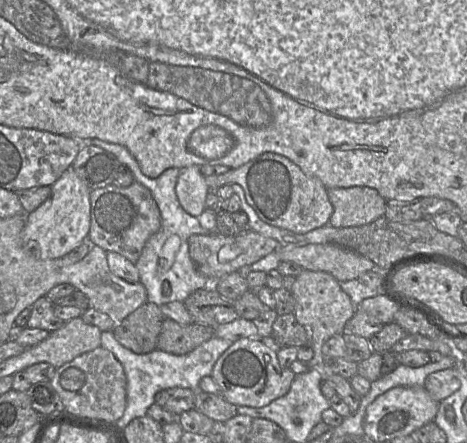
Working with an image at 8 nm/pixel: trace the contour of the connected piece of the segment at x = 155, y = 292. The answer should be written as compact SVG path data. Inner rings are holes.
M98 138L81 140L81 142L86 145L98 146L114 154L132 172L134 181L150 190L158 206L161 226L159 230L147 240L135 263L139 272L139 282L146 289L147 301L158 306L174 301L184 303L188 296L194 291L210 287L213 281L195 269L188 251L188 238L191 235L207 234L210 233L210 231L201 226L197 217L188 214L178 201L175 187L180 169L170 167L163 171L158 177L150 178L142 172L138 162L126 147Z

